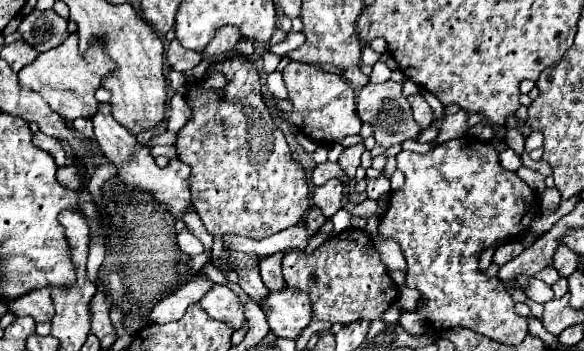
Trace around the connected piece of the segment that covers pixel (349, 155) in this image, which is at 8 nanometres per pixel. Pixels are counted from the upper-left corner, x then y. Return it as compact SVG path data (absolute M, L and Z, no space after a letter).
M358 143L358 145L348 147L348 149L340 155L338 165L342 167L342 171L344 171L348 177L354 177L356 169L360 167L360 155L362 155L362 153L364 153L364 145Z

